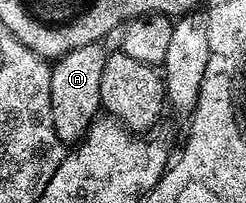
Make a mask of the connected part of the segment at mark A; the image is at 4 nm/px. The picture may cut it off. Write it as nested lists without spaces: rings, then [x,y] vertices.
[[[100,43],[82,45],[51,64],[50,109],[54,129],[66,145],[75,145],[88,134],[89,127],[101,114],[102,69],[109,52]]]

